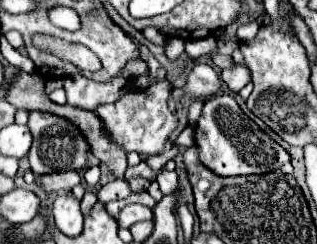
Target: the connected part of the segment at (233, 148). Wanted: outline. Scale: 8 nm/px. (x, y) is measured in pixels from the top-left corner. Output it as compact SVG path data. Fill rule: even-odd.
M214 94L204 100L202 114L194 126L194 142L200 162L216 176L250 176L278 170L290 162L288 152L274 142L256 122L252 122L230 94Z

